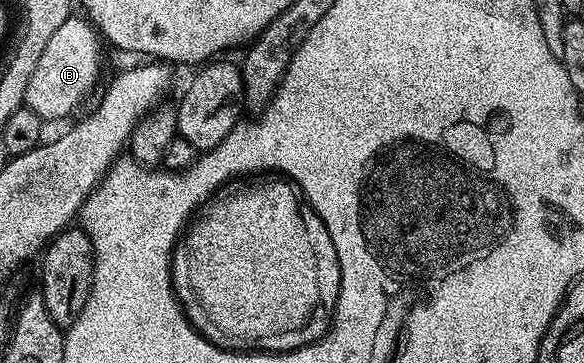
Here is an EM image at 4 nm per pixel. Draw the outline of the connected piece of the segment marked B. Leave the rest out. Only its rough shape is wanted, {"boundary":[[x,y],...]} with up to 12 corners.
{"boundary":[[85,17],[56,28],[28,80],[25,105],[68,117],[102,70]]}

